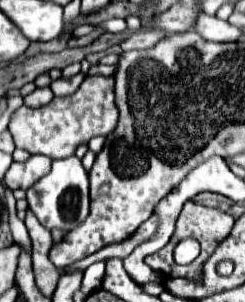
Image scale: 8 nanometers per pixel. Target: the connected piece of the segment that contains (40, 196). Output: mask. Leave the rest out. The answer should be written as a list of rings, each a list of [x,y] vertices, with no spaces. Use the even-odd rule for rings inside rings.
[[[68,156],[62,160],[54,160],[52,162],[52,170],[40,178],[30,190],[28,190],[28,206],[30,210],[36,214],[38,222],[52,230],[52,228],[60,228],[62,232],[70,232],[74,230],[80,222],[86,220],[86,216],[90,214],[90,198],[88,198],[88,174],[82,168],[80,158],[76,156]]]

